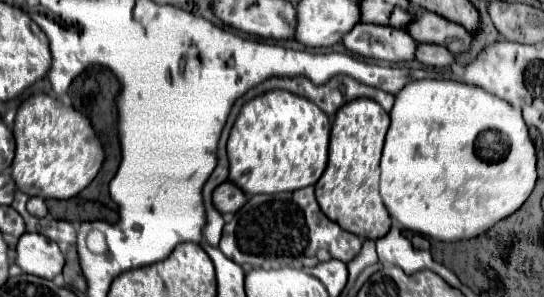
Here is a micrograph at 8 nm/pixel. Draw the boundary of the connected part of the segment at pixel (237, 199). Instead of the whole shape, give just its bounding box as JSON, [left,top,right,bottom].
[213,182,245,214]

